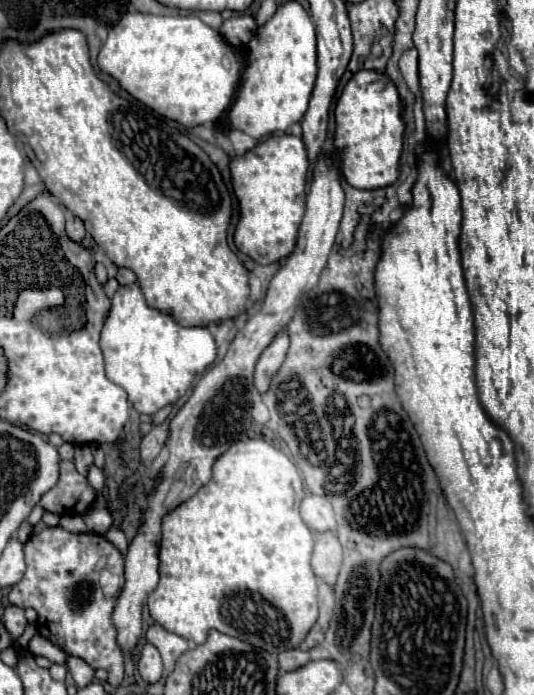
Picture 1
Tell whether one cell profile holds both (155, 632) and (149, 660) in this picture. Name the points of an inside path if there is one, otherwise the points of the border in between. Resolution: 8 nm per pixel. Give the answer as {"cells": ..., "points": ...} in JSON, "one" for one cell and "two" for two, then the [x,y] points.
{"cells":"two","points":[[145,642],[151,643],[160,652],[163,661],[163,668],[165,669],[166,675]]}

